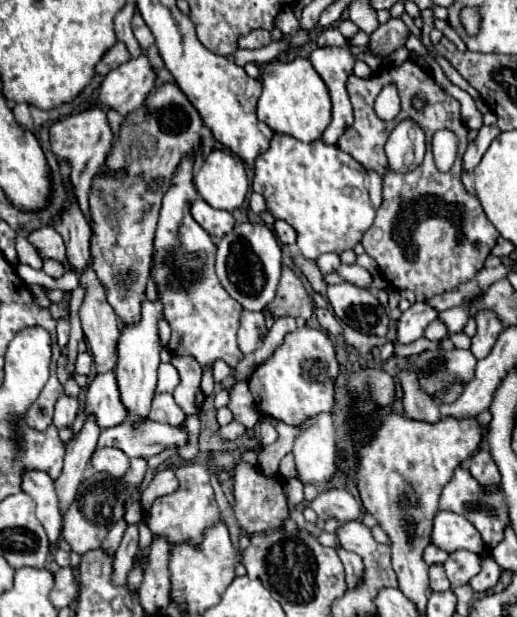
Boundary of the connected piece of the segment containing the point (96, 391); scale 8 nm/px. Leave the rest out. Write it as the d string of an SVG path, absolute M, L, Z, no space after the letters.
M111 370L105 374L97 374L95 380L91 382L91 386L87 390L85 410L77 416L77 420L73 424L73 432L81 430L81 424L85 424L85 416L89 416L89 412L93 412L97 416L97 424L101 428L117 426L129 416L129 410L121 402L117 378Z

